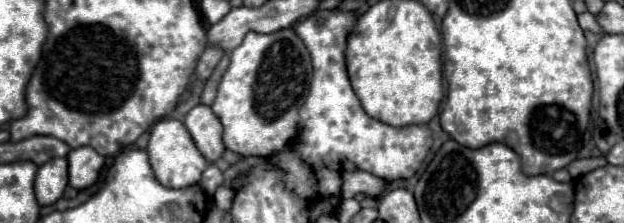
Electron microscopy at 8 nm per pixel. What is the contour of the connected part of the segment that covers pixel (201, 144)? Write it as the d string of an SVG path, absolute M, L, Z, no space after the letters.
M200 103L194 109L190 109L184 119L184 125L190 131L196 147L210 163L214 163L224 153L222 123L208 105Z

